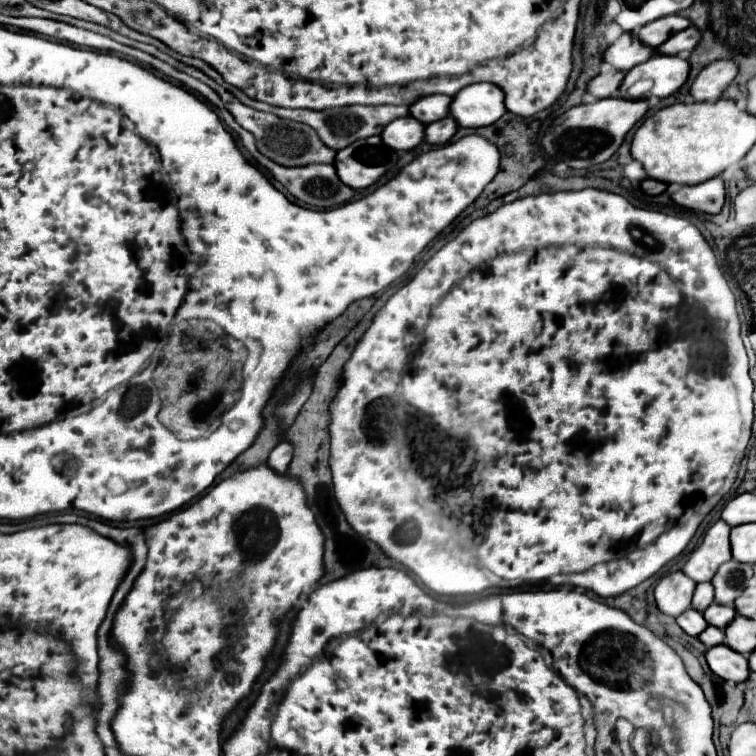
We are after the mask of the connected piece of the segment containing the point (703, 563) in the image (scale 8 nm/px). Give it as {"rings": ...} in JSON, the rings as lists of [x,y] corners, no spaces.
{"rings":[[[718,520],[708,528],[702,544],[682,566],[682,572],[694,582],[710,582],[718,566],[728,560],[732,560],[730,526],[724,524],[724,520]]]}

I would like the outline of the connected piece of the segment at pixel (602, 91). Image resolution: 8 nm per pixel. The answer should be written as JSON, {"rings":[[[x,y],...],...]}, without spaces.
{"rings":[[[606,70],[600,72],[598,76],[594,76],[588,84],[586,84],[586,92],[594,98],[608,98],[608,96],[616,96],[614,92],[618,92],[618,86],[624,78],[624,72],[616,72],[616,70]]]}

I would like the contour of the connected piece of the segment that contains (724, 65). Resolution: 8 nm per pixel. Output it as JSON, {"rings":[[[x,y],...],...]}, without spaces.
{"rings":[[[716,60],[700,70],[700,74],[690,84],[688,92],[698,102],[702,102],[702,100],[714,102],[722,96],[726,86],[734,80],[736,72],[738,72],[738,68],[736,68],[736,64],[732,64],[732,60]]]}

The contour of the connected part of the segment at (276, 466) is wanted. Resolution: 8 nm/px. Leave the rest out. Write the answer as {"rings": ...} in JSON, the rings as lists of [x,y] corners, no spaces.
{"rings":[[[282,440],[282,442],[270,452],[270,456],[268,456],[268,466],[270,466],[272,470],[276,470],[278,474],[284,474],[286,468],[288,468],[288,464],[290,464],[290,460],[292,460],[292,444],[290,444],[288,440]]]}

